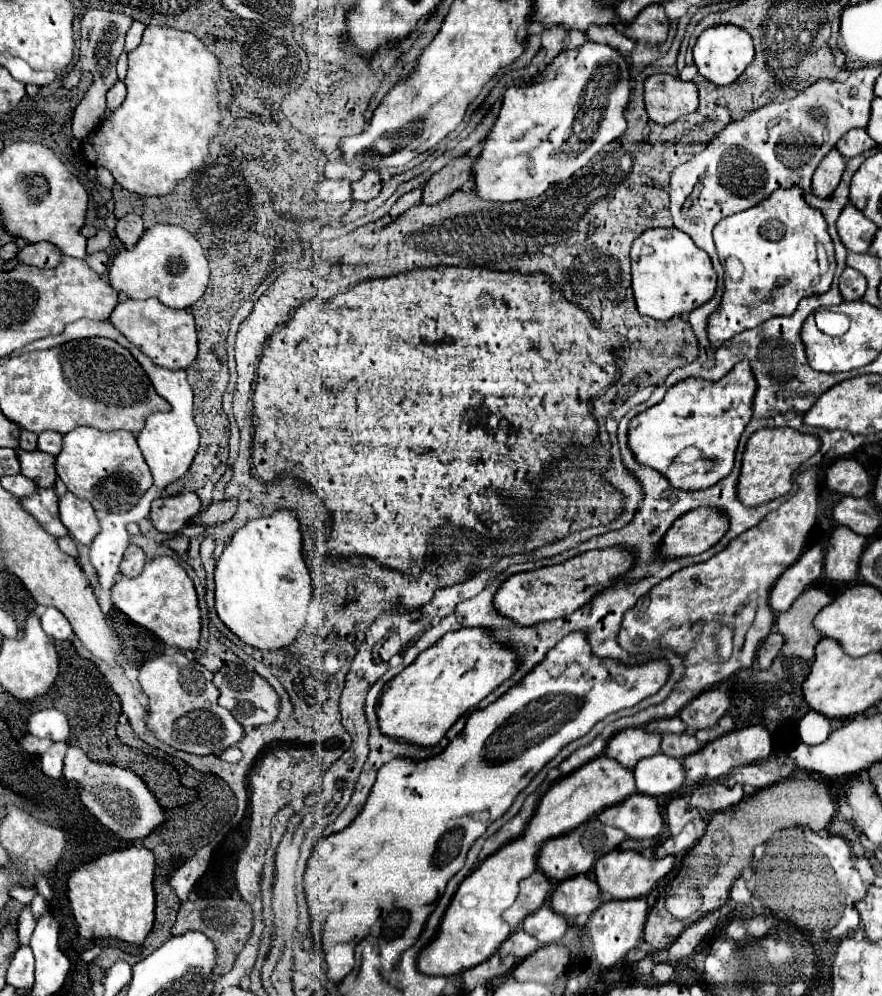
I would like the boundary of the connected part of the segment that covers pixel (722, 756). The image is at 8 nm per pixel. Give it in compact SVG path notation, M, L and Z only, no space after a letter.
M748 725L744 729L738 729L738 731L732 731L724 737L718 737L718 739L706 743L700 751L688 755L684 759L684 769L686 769L686 777L692 781L718 779L720 775L726 775L734 767L742 767L742 765L750 765L750 763L768 759L770 753L772 753L770 733L762 725Z

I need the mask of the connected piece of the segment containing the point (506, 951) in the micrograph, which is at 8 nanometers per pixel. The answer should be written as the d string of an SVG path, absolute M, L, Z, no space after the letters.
M514 931L502 945L500 945L500 955L516 955L518 959L524 959L528 955L532 955L536 949L540 947L540 943L536 941L536 937L530 937L524 931Z

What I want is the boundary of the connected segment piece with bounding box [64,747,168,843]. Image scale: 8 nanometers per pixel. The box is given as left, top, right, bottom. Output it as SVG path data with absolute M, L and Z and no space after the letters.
M68 747L64 759L64 777L78 785L78 795L84 807L122 841L132 843L138 839L146 839L160 823L168 819L164 809L158 805L158 799L136 773L118 765L94 763L78 747Z

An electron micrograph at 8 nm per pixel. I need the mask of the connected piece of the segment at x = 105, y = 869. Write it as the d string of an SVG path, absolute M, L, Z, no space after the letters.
M146 847L102 853L94 861L76 867L68 877L68 901L72 901L78 935L86 939L116 937L142 945L154 925L154 869L154 855Z

